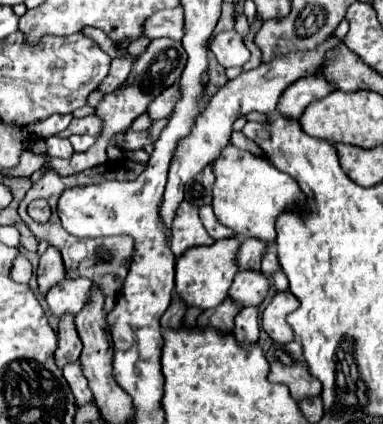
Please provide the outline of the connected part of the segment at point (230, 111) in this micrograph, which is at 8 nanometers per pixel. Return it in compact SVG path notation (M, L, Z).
M334 34L326 40L326 44L322 44L320 48L308 50L308 54L316 54L316 56L304 56L306 52L288 52L284 56L278 56L276 60L270 60L268 64L260 64L254 70L242 72L238 78L228 80L208 102L208 106L202 110L202 114L196 118L196 124L192 128L192 132L180 140L174 160L170 164L170 174L168 174L168 184L162 196L162 204L160 204L160 220L164 224L164 228L170 234L172 228L172 220L176 216L176 208L180 206L180 202L184 200L184 184L196 176L198 172L202 172L202 168L206 164L212 164L218 156L220 150L230 142L230 134L232 134L232 124L236 118L256 110L262 114L274 114L276 112L276 102L280 98L280 94L294 84L296 80L304 78L304 76L312 76L318 74L322 70L322 66L326 64L326 54L336 50L342 44L340 38L336 38Z

